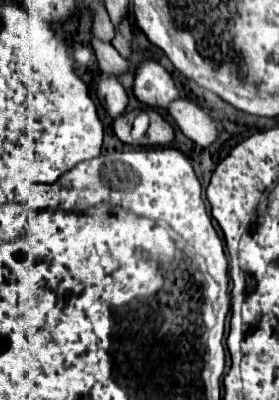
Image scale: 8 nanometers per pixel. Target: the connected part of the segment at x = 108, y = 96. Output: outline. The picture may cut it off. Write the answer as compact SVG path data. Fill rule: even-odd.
M102 76L96 88L96 96L112 118L120 116L128 104L128 94L122 88L122 84L116 80L116 76Z

